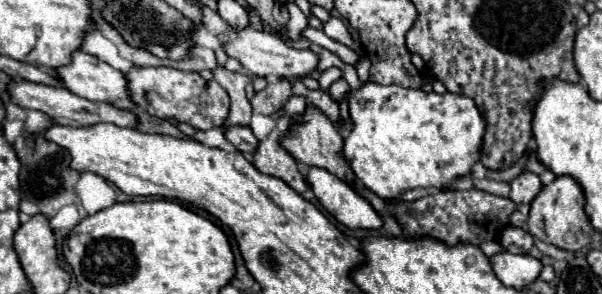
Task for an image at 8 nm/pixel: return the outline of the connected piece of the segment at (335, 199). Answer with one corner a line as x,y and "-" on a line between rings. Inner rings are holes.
310,167
306,171
306,181
314,191
320,205
334,215
334,219
350,229
380,229
382,217
372,209
372,205
360,197
346,181
334,177
326,169

